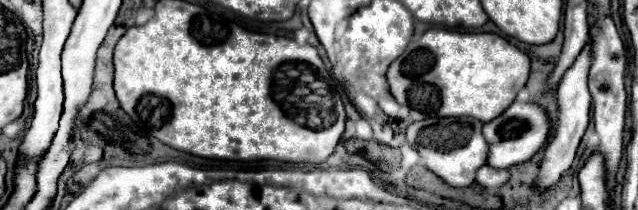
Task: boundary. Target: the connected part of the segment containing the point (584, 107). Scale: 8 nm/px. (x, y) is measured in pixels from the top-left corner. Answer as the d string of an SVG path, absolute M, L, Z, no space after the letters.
M586 43L584 49L580 51L580 55L576 57L576 61L568 67L568 71L562 75L560 83L558 83L558 103L560 103L560 115L558 115L558 123L554 127L554 135L552 141L546 145L544 149L544 159L540 163L540 177L534 183L534 189L542 191L552 187L554 183L558 183L558 179L562 177L562 173L572 165L578 143L588 127L590 121L590 91L588 91L588 71L592 65L592 45Z

